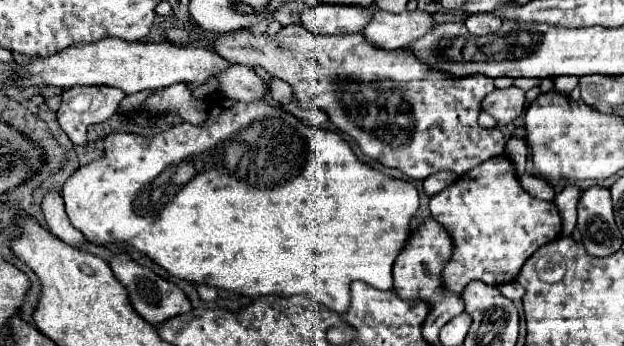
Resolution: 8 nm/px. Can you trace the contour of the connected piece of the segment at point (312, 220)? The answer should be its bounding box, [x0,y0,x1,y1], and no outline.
[63,99,419,315]

